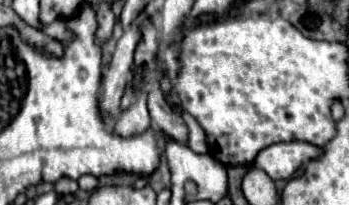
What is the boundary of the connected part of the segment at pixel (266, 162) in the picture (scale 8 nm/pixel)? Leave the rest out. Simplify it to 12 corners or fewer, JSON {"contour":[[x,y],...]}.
{"contour":[[307,142],[263,148],[253,166],[289,180],[323,148]]}

